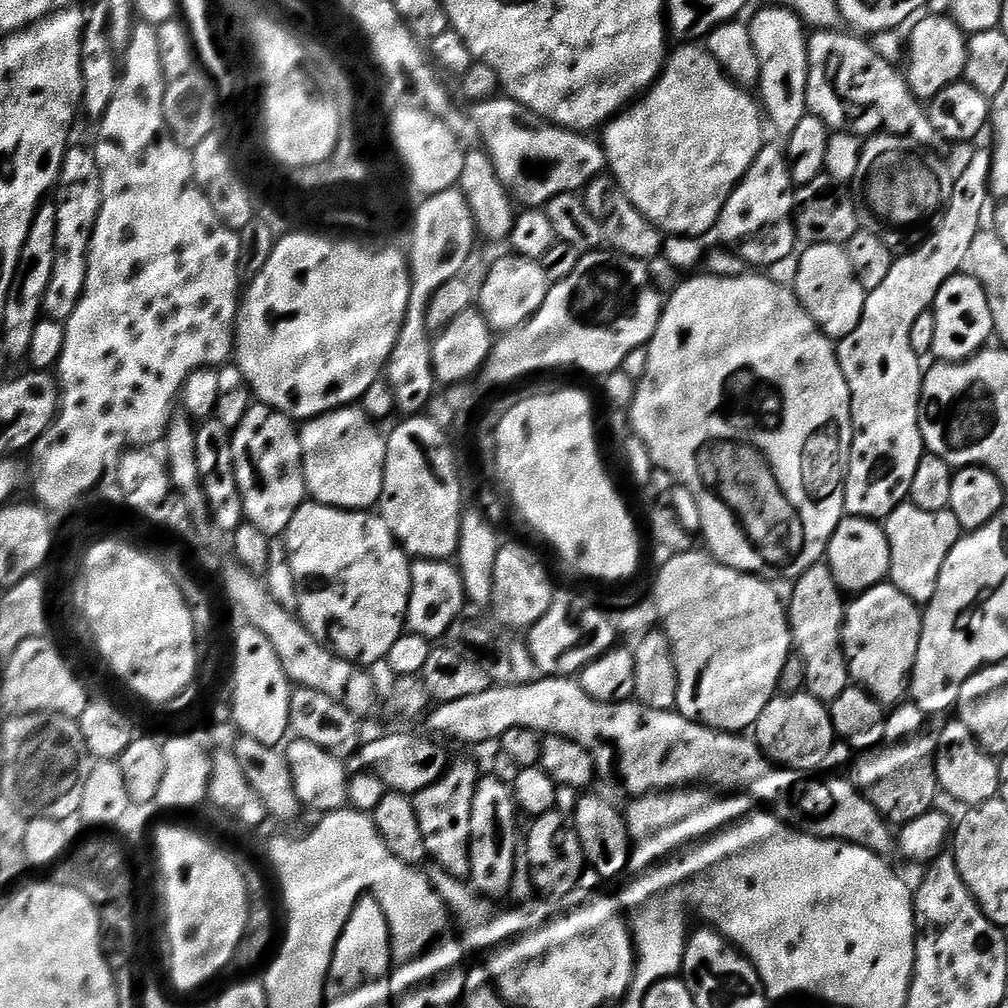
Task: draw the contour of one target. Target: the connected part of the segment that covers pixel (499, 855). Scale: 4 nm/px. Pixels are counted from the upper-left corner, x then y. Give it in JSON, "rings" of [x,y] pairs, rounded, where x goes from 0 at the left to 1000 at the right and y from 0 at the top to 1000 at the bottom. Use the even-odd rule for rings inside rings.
{"rings":[[[492,770],[475,775],[470,788],[470,800],[466,812],[466,855],[468,856],[467,876],[472,885],[484,891],[503,890],[511,867],[512,810],[514,799],[509,783],[504,782]]]}

